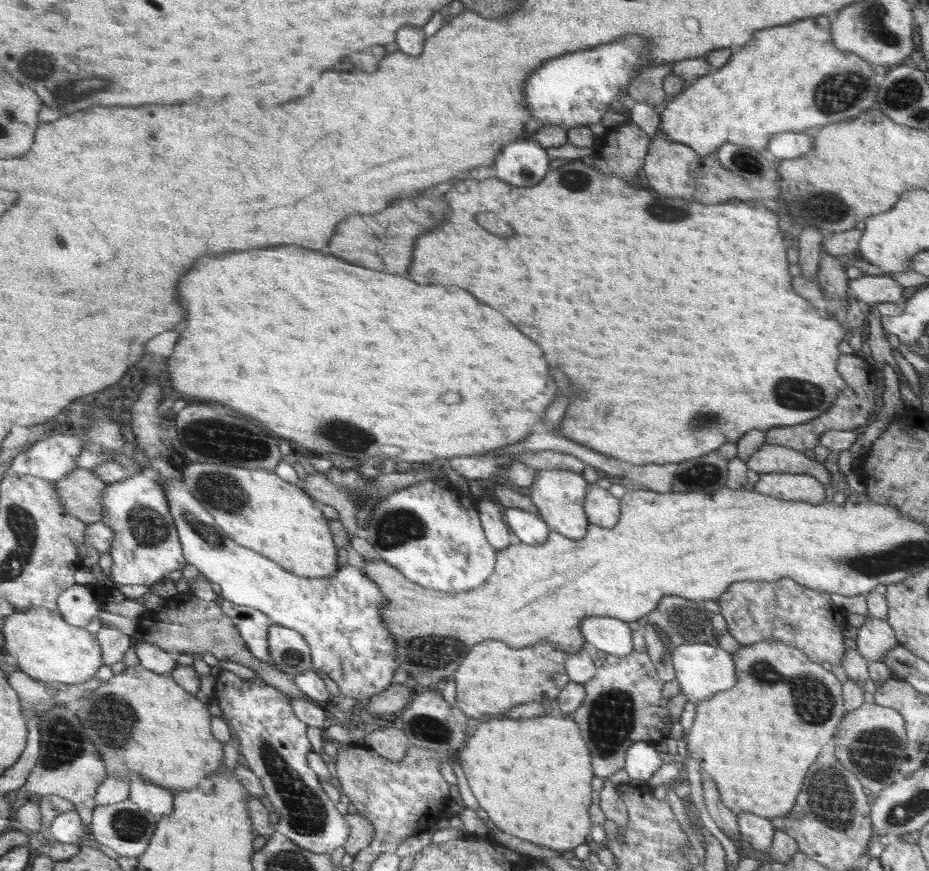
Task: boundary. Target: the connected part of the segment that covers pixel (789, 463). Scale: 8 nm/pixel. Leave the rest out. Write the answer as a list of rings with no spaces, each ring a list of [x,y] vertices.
[[[764,444],[748,461],[746,467],[759,474],[774,473],[802,473],[813,475],[814,478],[832,486],[832,478],[828,470],[815,460],[810,460],[803,453],[782,446]]]

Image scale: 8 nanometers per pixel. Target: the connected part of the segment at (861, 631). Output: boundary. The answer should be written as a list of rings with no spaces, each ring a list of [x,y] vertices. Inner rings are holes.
[[[870,614],[865,622],[858,628],[855,641],[858,652],[866,658],[867,662],[880,661],[894,646],[898,646],[897,634],[888,622],[877,619]]]

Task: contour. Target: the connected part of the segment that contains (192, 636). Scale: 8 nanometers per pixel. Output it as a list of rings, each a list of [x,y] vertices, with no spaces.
[[[194,592],[179,593],[166,603],[161,611],[148,611],[140,618],[136,631],[132,636],[134,644],[149,642],[169,650],[173,654],[187,653],[200,656],[205,652],[212,653],[219,660],[230,660],[248,666],[258,679],[267,685],[277,687],[289,698],[304,698],[307,696],[298,687],[292,678],[284,675],[281,670],[260,659],[257,659],[248,650],[242,638],[240,629],[228,613],[224,612],[220,601],[209,601],[196,596]]]

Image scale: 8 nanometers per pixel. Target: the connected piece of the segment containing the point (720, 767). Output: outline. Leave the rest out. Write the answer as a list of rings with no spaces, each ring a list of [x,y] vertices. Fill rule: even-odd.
[[[764,640],[753,645],[741,645],[738,650],[734,650],[732,655],[737,668],[737,684],[730,690],[722,690],[721,693],[710,698],[710,700],[696,703],[693,724],[684,734],[687,752],[689,757],[694,758],[700,764],[703,773],[716,782],[716,786],[720,790],[722,804],[726,808],[729,808],[734,813],[752,812],[752,814],[769,819],[786,816],[793,809],[793,806],[797,804],[796,796],[798,796],[800,788],[804,785],[802,782],[805,782],[804,778],[806,778],[810,764],[814,764],[818,754],[825,749],[822,746],[827,748],[832,743],[834,734],[838,732],[838,724],[840,724],[840,718],[842,718],[842,706],[844,706],[842,694],[840,694],[842,686],[834,678],[834,674],[824,670],[820,664],[810,659],[804,651],[792,648],[792,646],[784,642]]]

